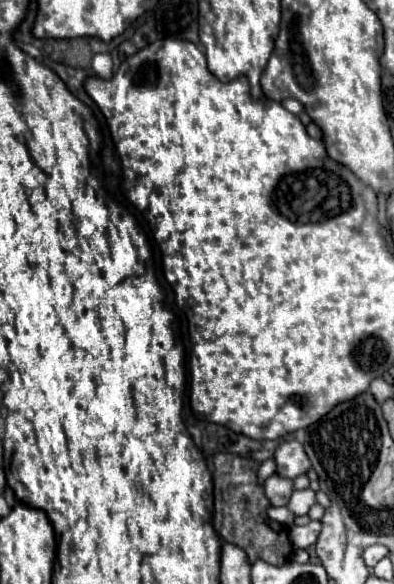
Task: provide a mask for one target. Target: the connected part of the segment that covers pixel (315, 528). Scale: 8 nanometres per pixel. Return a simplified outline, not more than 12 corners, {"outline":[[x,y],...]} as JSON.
{"outline":[[321,523],[291,527],[289,539],[295,547],[315,545]]}

